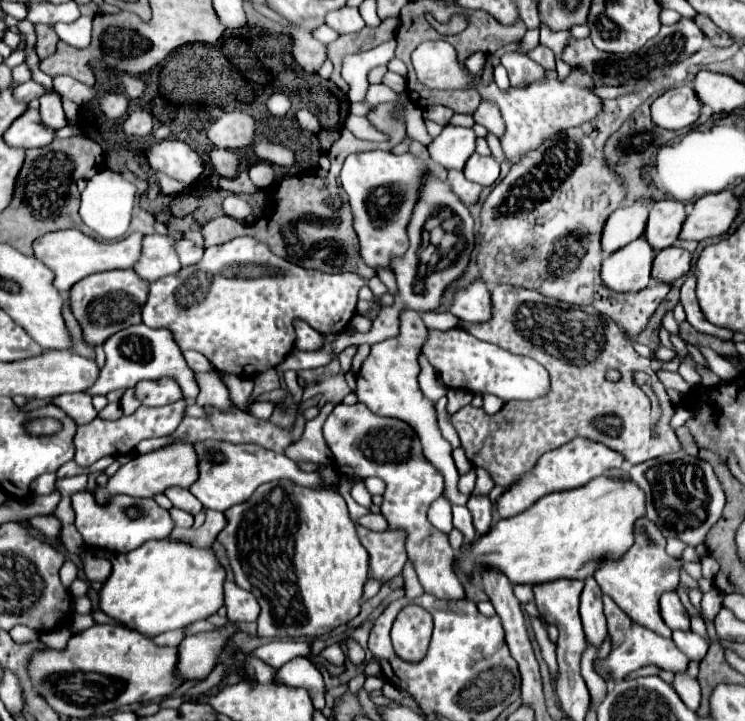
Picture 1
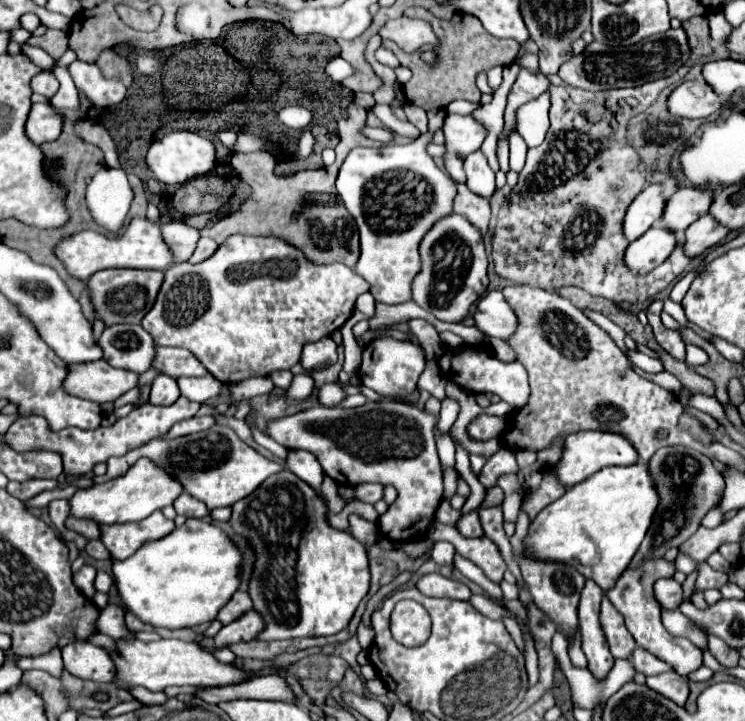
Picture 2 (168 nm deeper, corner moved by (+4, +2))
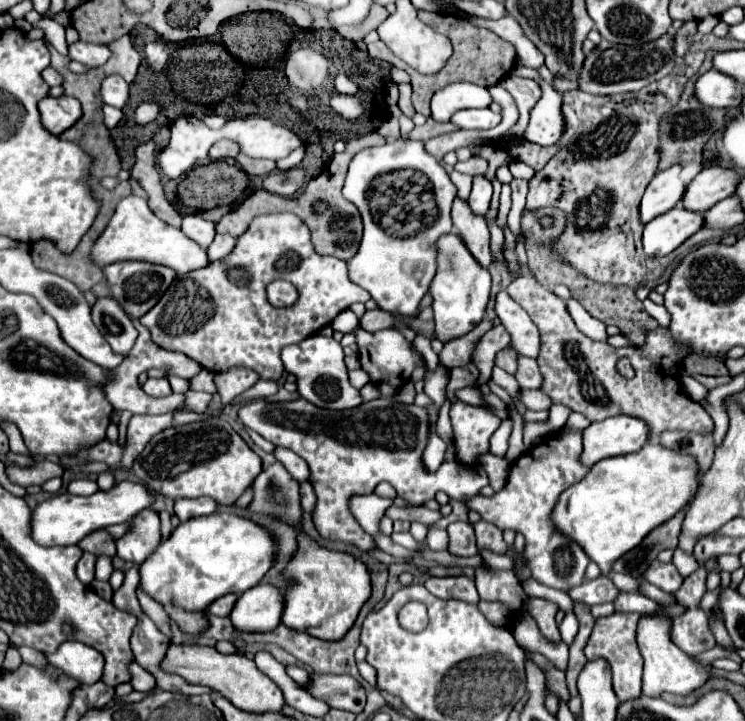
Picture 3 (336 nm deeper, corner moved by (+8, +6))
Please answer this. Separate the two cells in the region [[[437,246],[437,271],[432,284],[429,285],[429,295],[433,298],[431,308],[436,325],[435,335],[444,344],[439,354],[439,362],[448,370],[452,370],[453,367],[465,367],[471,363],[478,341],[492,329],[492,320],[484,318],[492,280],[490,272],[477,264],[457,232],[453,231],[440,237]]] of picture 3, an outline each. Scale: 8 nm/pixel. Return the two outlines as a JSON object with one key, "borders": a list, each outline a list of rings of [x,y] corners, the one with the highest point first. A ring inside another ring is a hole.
{"borders":[[[[453,231],[440,237],[437,246],[437,271],[432,284],[429,285],[429,295],[433,298],[431,308],[436,325],[436,338],[446,344],[470,333],[483,321],[484,311],[490,299],[492,280],[490,272],[477,264],[457,232]]],[[[483,318],[483,321],[476,325],[470,333],[444,344],[439,354],[439,362],[448,370],[470,364],[478,341],[489,329],[492,329],[492,326],[492,320]]]]}

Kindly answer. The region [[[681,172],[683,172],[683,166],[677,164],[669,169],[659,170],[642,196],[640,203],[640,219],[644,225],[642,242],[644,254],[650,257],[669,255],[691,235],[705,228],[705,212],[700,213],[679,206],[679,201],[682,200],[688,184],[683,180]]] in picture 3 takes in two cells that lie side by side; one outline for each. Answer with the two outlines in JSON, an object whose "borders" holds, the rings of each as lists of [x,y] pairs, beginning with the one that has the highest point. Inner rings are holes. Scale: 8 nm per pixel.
{"borders":[[[[675,164],[656,173],[640,203],[640,219],[645,225],[655,217],[675,209],[682,200],[687,188],[687,182],[681,176],[683,166]]],[[[676,205],[675,209],[663,213],[643,226],[644,254],[663,257],[674,252],[694,233],[705,228],[705,212],[696,212]]]]}

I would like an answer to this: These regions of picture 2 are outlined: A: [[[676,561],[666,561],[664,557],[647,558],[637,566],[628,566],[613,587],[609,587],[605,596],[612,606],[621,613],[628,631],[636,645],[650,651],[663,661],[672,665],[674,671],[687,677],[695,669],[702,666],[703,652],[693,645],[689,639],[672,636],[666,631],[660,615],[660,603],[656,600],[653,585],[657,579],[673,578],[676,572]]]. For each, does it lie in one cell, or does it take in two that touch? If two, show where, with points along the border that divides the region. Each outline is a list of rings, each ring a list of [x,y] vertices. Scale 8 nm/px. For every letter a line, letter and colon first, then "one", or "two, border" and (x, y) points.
A: one

